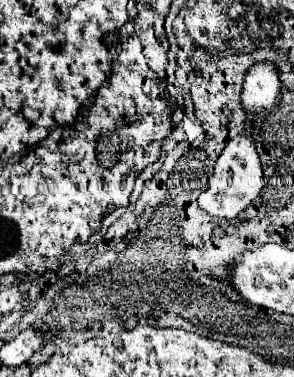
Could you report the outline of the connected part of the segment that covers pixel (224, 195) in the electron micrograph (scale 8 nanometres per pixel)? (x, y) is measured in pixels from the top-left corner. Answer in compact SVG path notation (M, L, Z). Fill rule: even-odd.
M239 135L227 143L223 153L215 161L213 175L209 177L209 187L199 195L197 203L205 213L213 217L233 219L243 209L247 209L259 197L261 191L263 191L263 171L261 171L261 161L257 157L253 139L249 135Z

